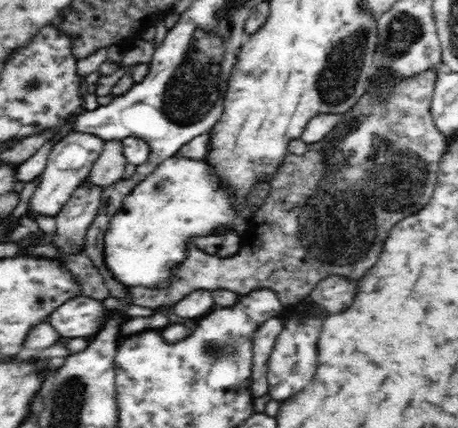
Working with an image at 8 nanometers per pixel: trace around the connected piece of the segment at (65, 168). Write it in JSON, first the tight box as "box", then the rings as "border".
{"box":[28,132,106,216],"border":[[[70,132],[62,137],[50,151],[48,161],[41,180],[30,198],[28,211],[38,212],[40,216],[54,216],[64,207],[70,199],[72,192],[88,177],[94,161],[104,151],[106,140],[94,134],[82,132]]]}

